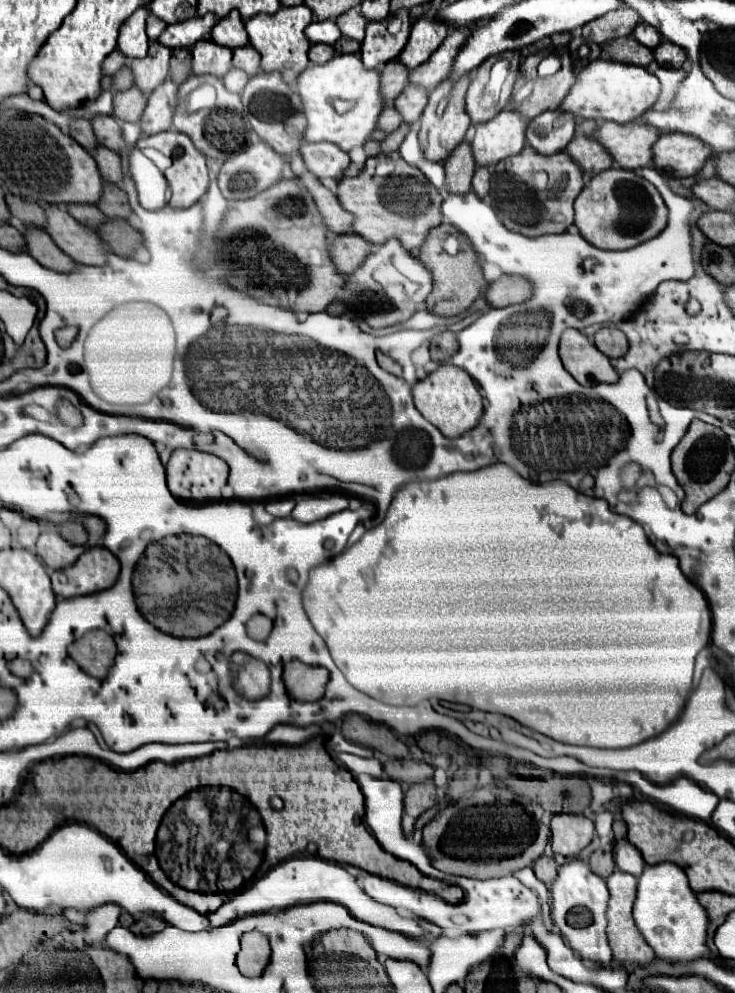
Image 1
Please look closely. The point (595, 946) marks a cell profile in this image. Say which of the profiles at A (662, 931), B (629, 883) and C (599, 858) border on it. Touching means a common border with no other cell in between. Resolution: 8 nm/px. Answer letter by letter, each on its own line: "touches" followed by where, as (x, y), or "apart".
A: apart
B: touches (607, 908)
C: touches (594, 872)

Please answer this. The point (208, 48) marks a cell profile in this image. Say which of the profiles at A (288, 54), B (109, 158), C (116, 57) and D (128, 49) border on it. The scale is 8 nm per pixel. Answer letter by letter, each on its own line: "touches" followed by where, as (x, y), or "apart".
A: apart
B: apart
C: apart
D: apart

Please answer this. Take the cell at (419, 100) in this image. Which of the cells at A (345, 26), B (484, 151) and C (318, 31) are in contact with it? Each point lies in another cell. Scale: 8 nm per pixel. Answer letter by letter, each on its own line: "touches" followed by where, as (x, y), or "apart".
A: apart
B: apart
C: apart

